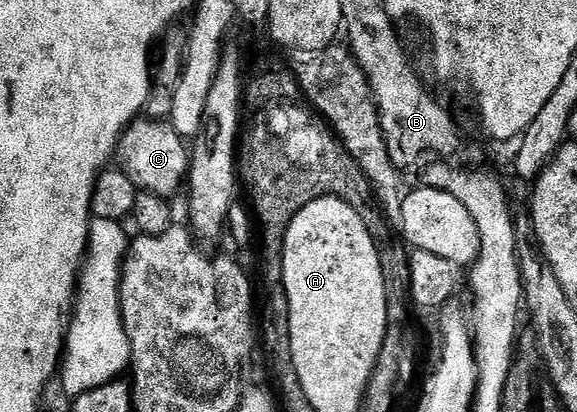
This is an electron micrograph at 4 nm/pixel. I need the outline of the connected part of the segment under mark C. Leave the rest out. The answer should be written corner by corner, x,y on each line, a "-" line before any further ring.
139,118
133,120
122,132
122,136
118,140
116,168
122,171
138,190
151,192
163,198
173,197
173,192
181,184
183,187
184,181
188,176
189,167
190,152
188,151
187,141
174,129
173,124
167,122
165,119

